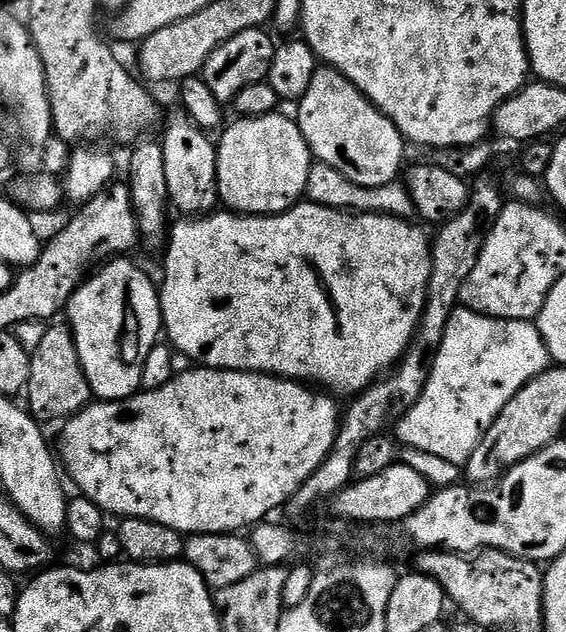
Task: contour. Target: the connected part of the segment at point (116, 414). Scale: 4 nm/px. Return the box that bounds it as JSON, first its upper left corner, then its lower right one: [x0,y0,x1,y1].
[57,367,341,535]

